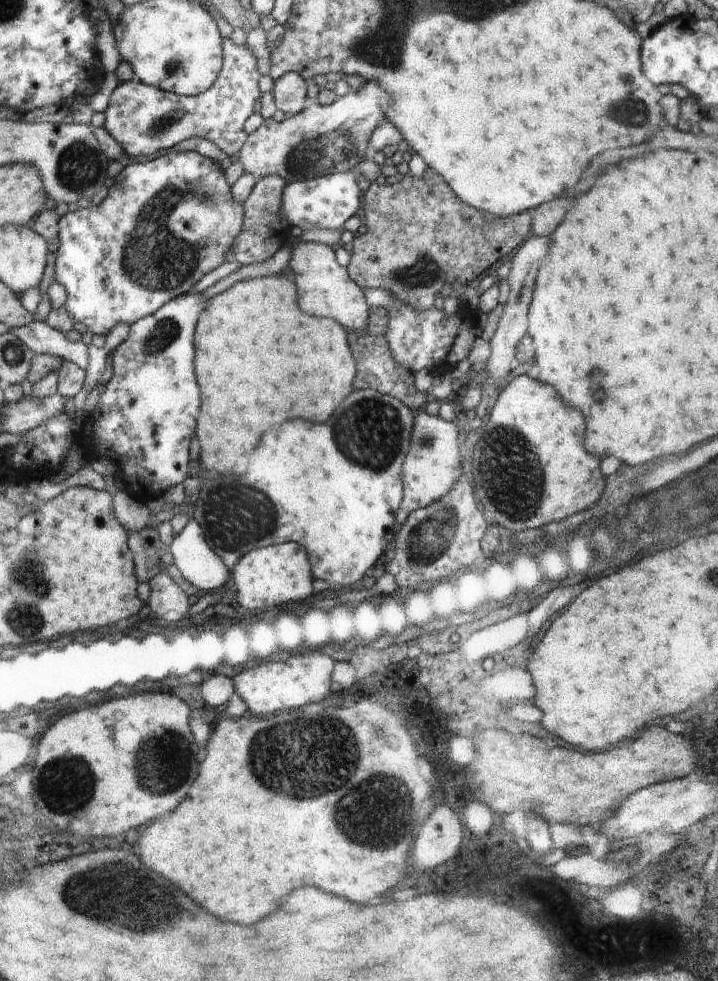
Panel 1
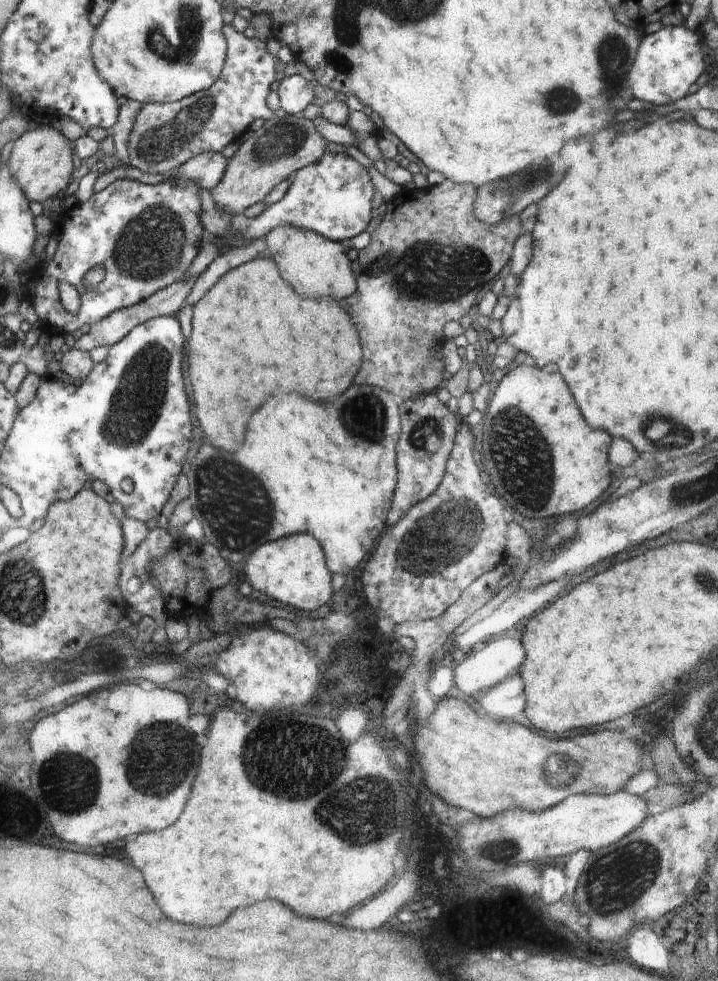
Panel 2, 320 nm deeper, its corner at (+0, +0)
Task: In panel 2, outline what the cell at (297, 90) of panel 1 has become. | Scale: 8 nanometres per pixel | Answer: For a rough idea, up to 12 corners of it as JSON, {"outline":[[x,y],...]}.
{"outline":[[300,75],[276,86],[288,115],[302,114],[314,102],[314,84]]}

